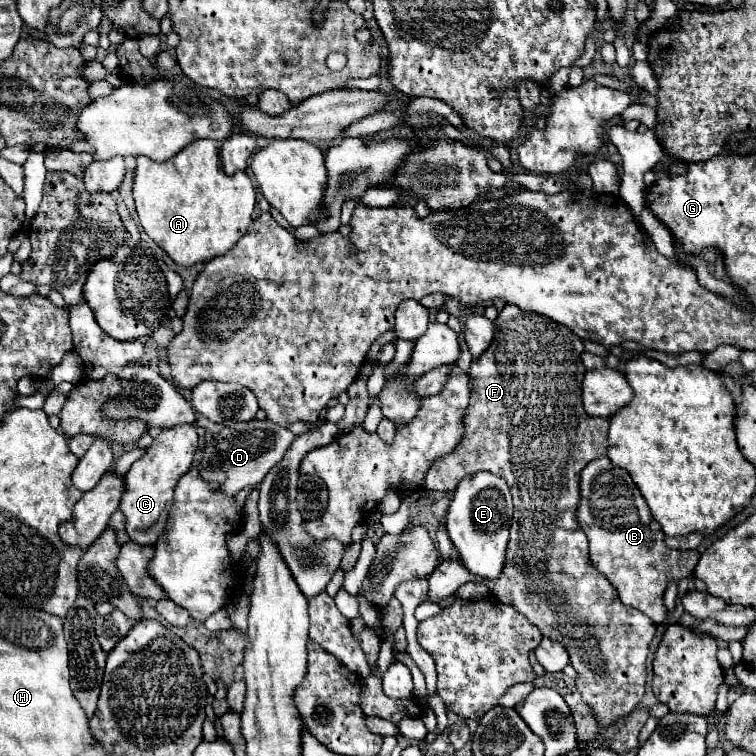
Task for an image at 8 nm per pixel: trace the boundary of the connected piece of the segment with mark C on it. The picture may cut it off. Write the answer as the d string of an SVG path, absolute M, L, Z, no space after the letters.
M177 425L163 429L157 439L153 439L147 453L133 463L125 475L127 489L121 497L121 513L125 515L125 531L131 543L155 545L163 527L167 527L167 515L173 503L173 489L183 473L189 471L193 463L193 453L197 451L197 431L195 425Z

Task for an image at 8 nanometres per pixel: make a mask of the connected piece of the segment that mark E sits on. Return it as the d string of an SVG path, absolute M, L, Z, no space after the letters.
M475 473L461 479L447 513L447 533L459 551L465 567L473 575L497 579L503 571L505 549L509 541L509 525L513 515L511 493L503 477L493 473Z

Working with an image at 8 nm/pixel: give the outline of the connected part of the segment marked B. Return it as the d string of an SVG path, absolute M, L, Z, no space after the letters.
M599 457L583 469L577 517L589 539L591 563L611 581L621 601L643 611L653 623L663 623L667 615L667 609L661 603L665 587L673 579L679 581L685 573L687 577L693 573L699 561L697 551L687 551L687 559L671 559L671 549L663 541L665 535L661 525L651 517L651 511L631 475L625 469L615 467L609 457Z

